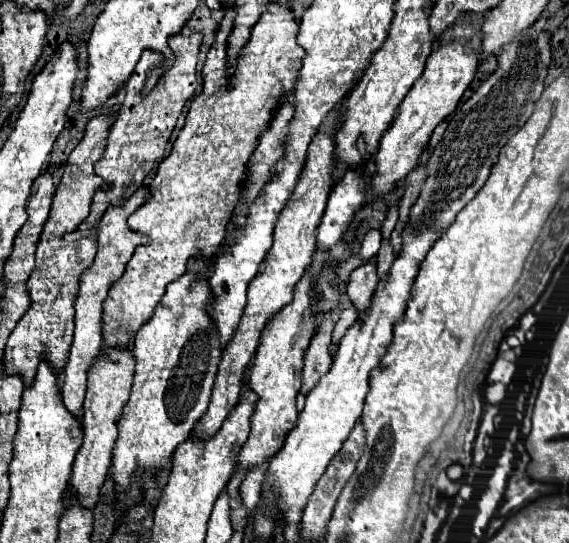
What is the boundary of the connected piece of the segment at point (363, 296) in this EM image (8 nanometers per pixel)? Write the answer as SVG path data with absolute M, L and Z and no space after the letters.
M373 260L365 262L363 266L355 268L355 272L351 272L349 284L347 284L347 294L359 312L367 308L375 286L377 286L377 266Z

